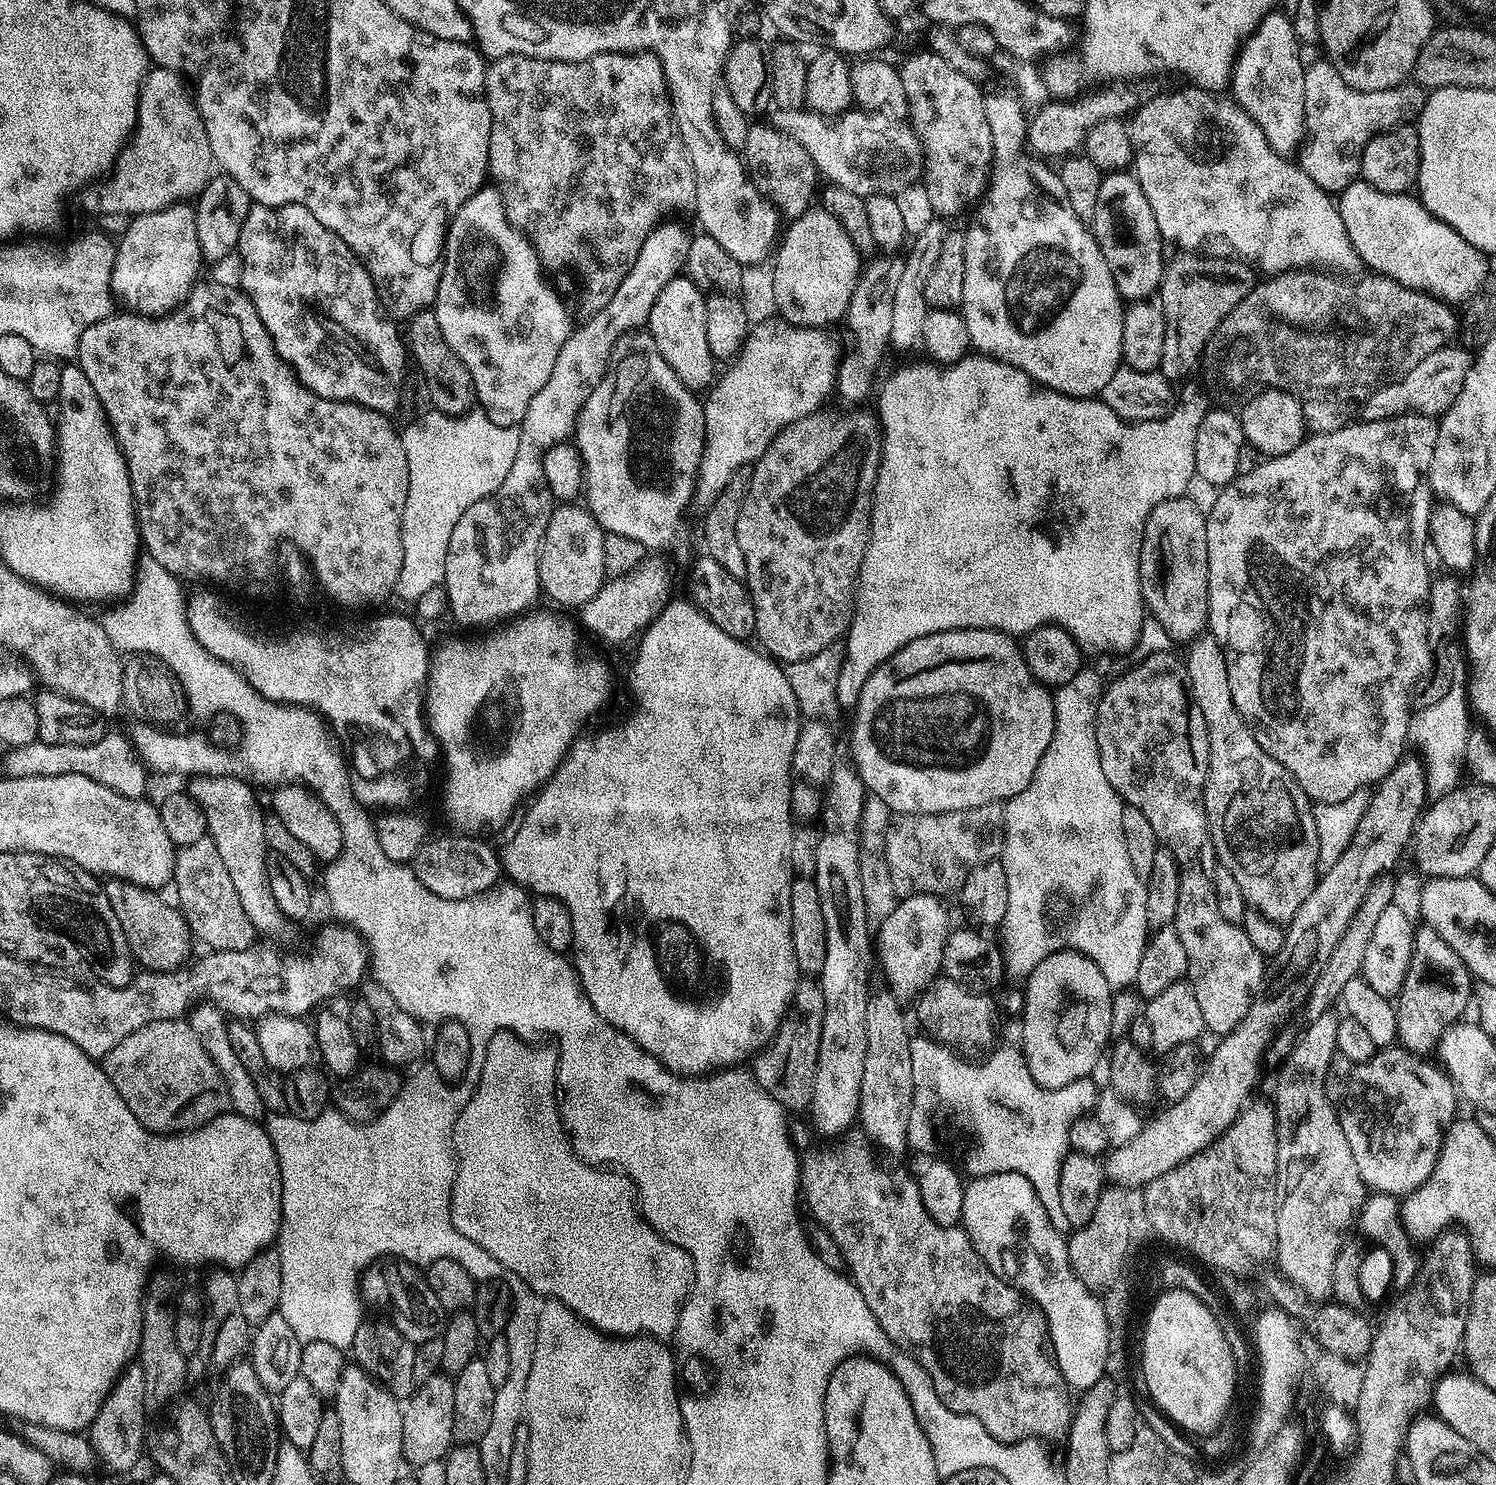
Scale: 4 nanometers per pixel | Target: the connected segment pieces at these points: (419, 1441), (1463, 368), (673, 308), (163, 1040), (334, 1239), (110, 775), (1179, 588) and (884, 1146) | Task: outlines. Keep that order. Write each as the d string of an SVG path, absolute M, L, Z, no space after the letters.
M437 1374L426 1378L407 1397L402 1408L402 1454L404 1464L420 1468L423 1464L443 1461L454 1446L454 1380L451 1375Z
M1445 346L1434 350L1434 354L1423 356L1404 376L1389 379L1375 390L1367 393L1368 401L1364 404L1364 420L1389 420L1395 416L1419 414L1439 418L1444 415L1458 398L1462 384L1473 364L1473 357L1463 347Z
M687 275L674 277L662 290L662 294L658 294L658 302L654 302L654 310L650 310L646 328L657 344L662 358L666 358L674 374L678 374L678 378L687 388L707 389L713 383L714 361L710 342L706 342L706 296Z
M184 1018L155 1020L146 1026L138 1026L138 1030L126 1034L126 1038L122 1038L122 1042L114 1046L114 1050L103 1056L102 1067L106 1078L110 1078L114 1090L118 1090L122 1102L130 1106L130 1114L134 1114L134 1118L138 1118L138 1122L152 1132L161 1134L190 1132L210 1123L214 1118L225 1115L232 1107L226 1082L218 1066L214 1066L198 1034L190 1030L188 1021Z
M427 1071L421 1076L412 1076L409 1080L407 1077L403 1081L399 1094L394 1098L394 1102L390 1102L388 1109L380 1113L380 1117L370 1124L359 1124L347 1120L343 1114L336 1110L324 1112L321 1116L314 1117L313 1120L303 1120L300 1116L292 1116L293 1114L272 1114L267 1117L266 1131L276 1151L278 1166L280 1167L282 1214L280 1215L278 1251L282 1262L282 1294L280 1295L278 1314L282 1318L286 1318L286 1322L290 1322L290 1330L294 1330L296 1337L304 1344L330 1342L330 1346L338 1346L341 1350L351 1349L354 1334L358 1334L358 1326L362 1323L362 1316L360 1316L362 1297L358 1281L362 1275L362 1270L381 1258L395 1258L417 1266L427 1266L439 1259L453 1259L476 1282L504 1280L512 1292L516 1288L525 1288L526 1286L526 1282L522 1282L522 1278L518 1278L518 1274L507 1272L502 1266L502 1262L498 1262L498 1258L490 1258L490 1254L486 1254L486 1250L482 1250L482 1246L478 1246L478 1242L470 1242L470 1238L458 1234L458 1230L452 1224L450 1206L452 1205L452 1183L456 1177L456 1161L452 1143L454 1107L452 1108L452 1100L448 1097L449 1081L443 1080L442 1077L436 1075L435 1071Z
M105 733L98 743L90 746L58 746L44 744L38 738L34 743L17 748L8 748L4 756L4 776L30 778L31 776L57 776L58 774L80 774L114 789L124 797L139 799L145 795L147 769L138 757L132 742L124 735Z
M1187 495L1158 502L1144 527L1145 533L1156 535L1156 552L1168 569L1164 572L1164 600L1151 601L1156 620L1172 640L1191 642L1208 626L1208 547L1206 546L1205 509L1199 508Z
M881 990L877 996L876 993L869 995L866 1002L866 1066L862 1066L858 1117L858 1128L869 1136L867 1139L892 1156L900 1156L910 1148L908 1116L911 1114L914 1086L910 1035L896 1004L899 1004L897 997L886 990Z

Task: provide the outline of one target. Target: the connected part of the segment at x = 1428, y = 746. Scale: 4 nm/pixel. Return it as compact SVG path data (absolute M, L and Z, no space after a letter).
M1456 678L1441 700L1417 709L1408 724L1409 741L1416 744L1425 771L1427 797L1433 801L1444 797L1459 785L1460 774L1464 772L1468 751L1468 734L1472 726L1468 724L1470 705L1467 701L1467 687Z

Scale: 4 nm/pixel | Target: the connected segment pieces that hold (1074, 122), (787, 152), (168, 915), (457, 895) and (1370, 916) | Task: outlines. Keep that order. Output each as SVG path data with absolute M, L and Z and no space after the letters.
M1112 88L1101 96L1092 96L1088 104L1084 98L1076 98L1071 102L1052 102L1040 112L1037 120L1031 119L1028 124L1028 144L1037 157L1060 156L1068 158L1079 153L1085 147L1085 136L1088 129L1098 126L1106 119L1127 117L1127 112L1135 113L1138 108L1136 92L1132 88Z
M767 122L753 123L742 156L753 186L783 219L785 216L785 221L797 220L813 207L812 195L816 192L816 180L818 181L816 164L810 154L806 154L806 150L802 150L802 146L798 146L798 142L790 138L790 134L782 134L782 130L776 130Z
M109 879L104 886L110 899L111 910L117 915L119 925L127 936L133 959L145 971L175 972L190 959L194 936L189 928L184 913L160 898L159 893L126 883L124 880Z
M472 834L455 835L421 843L410 867L426 890L437 892L447 900L471 900L479 892L496 886L502 876L502 860L497 850L495 852L486 841L480 840L484 838Z
M1388 874L1377 877L1367 890L1360 906L1354 916L1352 916L1348 926L1346 926L1338 944L1334 946L1330 958L1326 958L1319 974L1315 977L1311 994L1305 1001L1304 1012L1309 1019L1316 1018L1327 1013L1333 1002L1339 999L1342 989L1356 975L1359 975L1367 965L1369 944L1371 935L1374 934L1375 925L1379 917L1388 907L1393 905L1394 882L1392 876Z

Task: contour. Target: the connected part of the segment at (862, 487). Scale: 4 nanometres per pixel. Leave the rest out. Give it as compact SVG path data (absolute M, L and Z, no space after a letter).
M852 406L849 412L839 412L836 408L825 407L812 412L806 418L798 418L798 422L788 424L770 442L770 446L760 455L751 469L752 476L748 480L748 491L744 497L744 505L738 514L738 546L742 546L742 554L746 558L746 587L752 597L752 605L756 608L755 639L760 639L759 647L771 659L793 664L799 660L810 658L822 650L833 647L836 640L845 635L852 622L854 593L856 582L860 579L860 567L868 549L868 535L872 533L872 495L880 469L880 453L882 451L882 429L875 411L867 412L864 406Z

